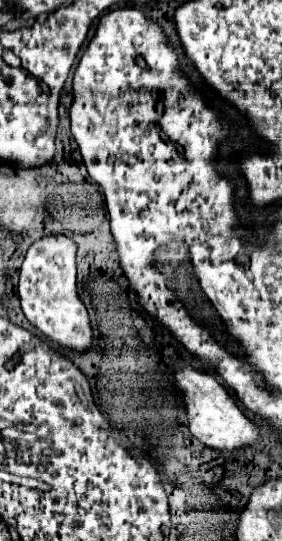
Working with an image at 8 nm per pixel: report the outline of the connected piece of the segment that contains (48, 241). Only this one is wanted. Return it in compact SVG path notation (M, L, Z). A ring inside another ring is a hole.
M45 236L35 242L23 260L17 292L21 298L23 314L41 334L45 334L61 348L83 354L93 344L93 332L87 308L77 294L75 250L75 242L67 236Z

